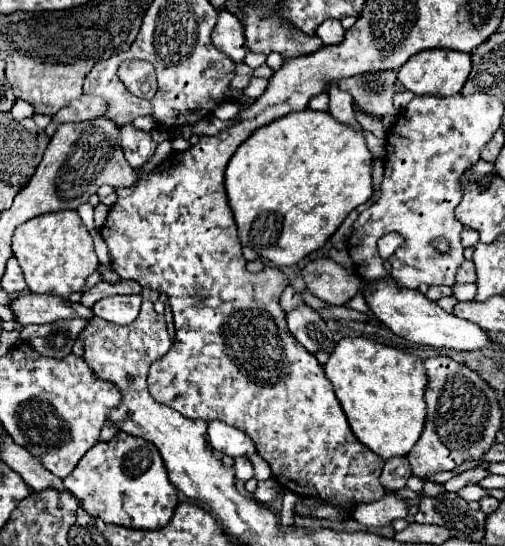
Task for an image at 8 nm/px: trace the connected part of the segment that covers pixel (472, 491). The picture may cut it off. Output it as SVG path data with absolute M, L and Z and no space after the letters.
M474 484L474 486L466 486L466 490L462 490L462 492L458 492L466 502L472 502L472 500L480 500L480 498L484 498L484 496L488 496L488 490L486 488L482 488L482 486L478 486L478 484Z

